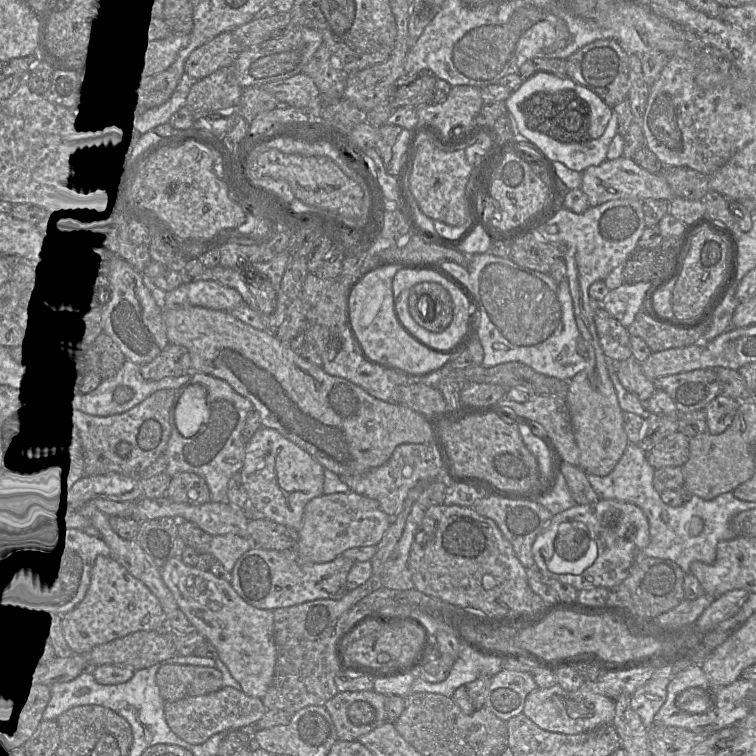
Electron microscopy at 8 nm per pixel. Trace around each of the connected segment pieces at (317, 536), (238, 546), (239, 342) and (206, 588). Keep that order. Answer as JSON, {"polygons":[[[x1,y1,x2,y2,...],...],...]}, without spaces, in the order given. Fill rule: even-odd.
{"polygons":[[[353,491,322,494,310,500,304,508,296,551,302,562,330,562,347,549,376,546,389,526,389,515,374,499]],[[228,533,212,537,210,554,223,565,226,571,231,572,238,558,251,548,253,543,249,538]],[[182,305,174,309,163,309,163,318,166,325,169,344,181,345,187,348,191,358,191,371,202,372,226,381,238,394,247,398,253,409,259,414,261,426,277,430,281,435,294,442,300,448,309,453,324,469,328,469,339,476,361,475,369,470,381,466,392,455,395,448,404,443,429,443,434,437,433,420,412,410,406,405,386,402,371,396,358,385,340,377,331,376,324,372,321,366,317,366,304,359,297,351,284,345,271,331,262,331,243,323,232,316,229,311,213,310,200,306]],[[180,558,169,559,160,568,161,578,174,596,181,610,196,630,217,650,219,659,226,665,231,676,241,686,241,691,250,697,262,698,272,683,276,647,274,643,273,610,258,609,245,602,232,588,230,582,217,578,209,571,185,565]]]}

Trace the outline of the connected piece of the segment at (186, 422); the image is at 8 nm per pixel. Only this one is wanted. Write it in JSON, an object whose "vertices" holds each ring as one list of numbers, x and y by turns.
{"vertices":[[201,384,188,386,178,397,172,411,172,421,179,433,190,438,207,422,209,409,207,391]]}

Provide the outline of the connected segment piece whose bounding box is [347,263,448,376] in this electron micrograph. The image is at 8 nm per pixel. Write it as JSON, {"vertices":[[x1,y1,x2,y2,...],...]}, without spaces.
{"vertices":[[379,263,358,280,348,293,347,324,368,360,402,371,407,376,423,375,441,367,448,355,424,345,400,324,396,314,392,280,402,268,405,267,400,263]]}

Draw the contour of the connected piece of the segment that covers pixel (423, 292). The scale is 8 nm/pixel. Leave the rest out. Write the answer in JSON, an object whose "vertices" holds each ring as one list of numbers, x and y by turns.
{"vertices":[[422,282,411,287,408,310,415,322,434,333,443,332,453,319,452,297,436,282]]}

